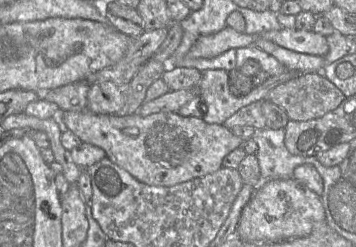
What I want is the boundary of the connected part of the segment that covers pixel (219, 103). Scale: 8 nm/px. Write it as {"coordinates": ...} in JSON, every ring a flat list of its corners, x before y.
{"coordinates":[[207,70,198,85,198,93,204,103,203,120,209,124,224,124,241,108,264,100,276,86,301,74,297,71,286,71,280,75,269,76,263,84,253,87,247,95,236,97,229,90,229,76,226,70]]}

